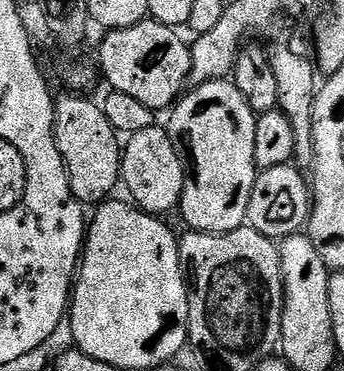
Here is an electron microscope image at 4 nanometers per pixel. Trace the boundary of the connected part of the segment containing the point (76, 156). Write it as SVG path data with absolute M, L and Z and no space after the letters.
M68 93L56 100L53 112L53 136L59 145L67 177L71 181L71 193L83 205L100 205L114 194L122 182L121 157L123 143L116 129L97 103L77 93Z

